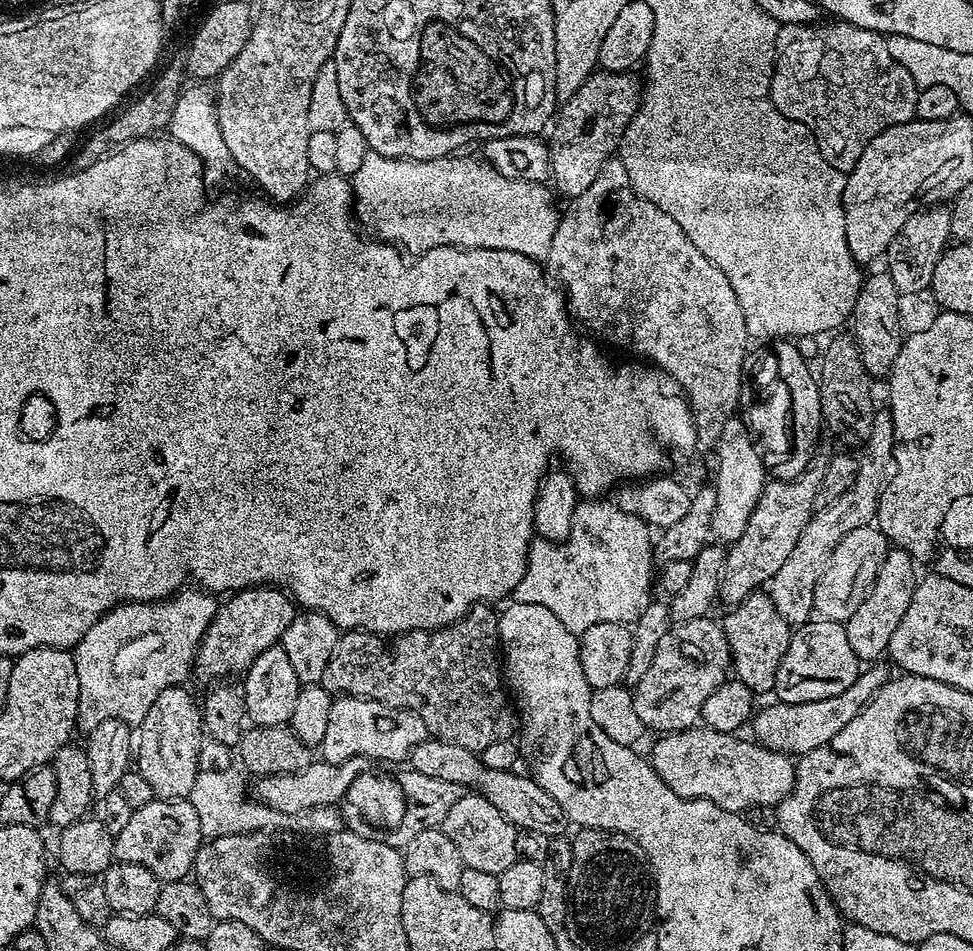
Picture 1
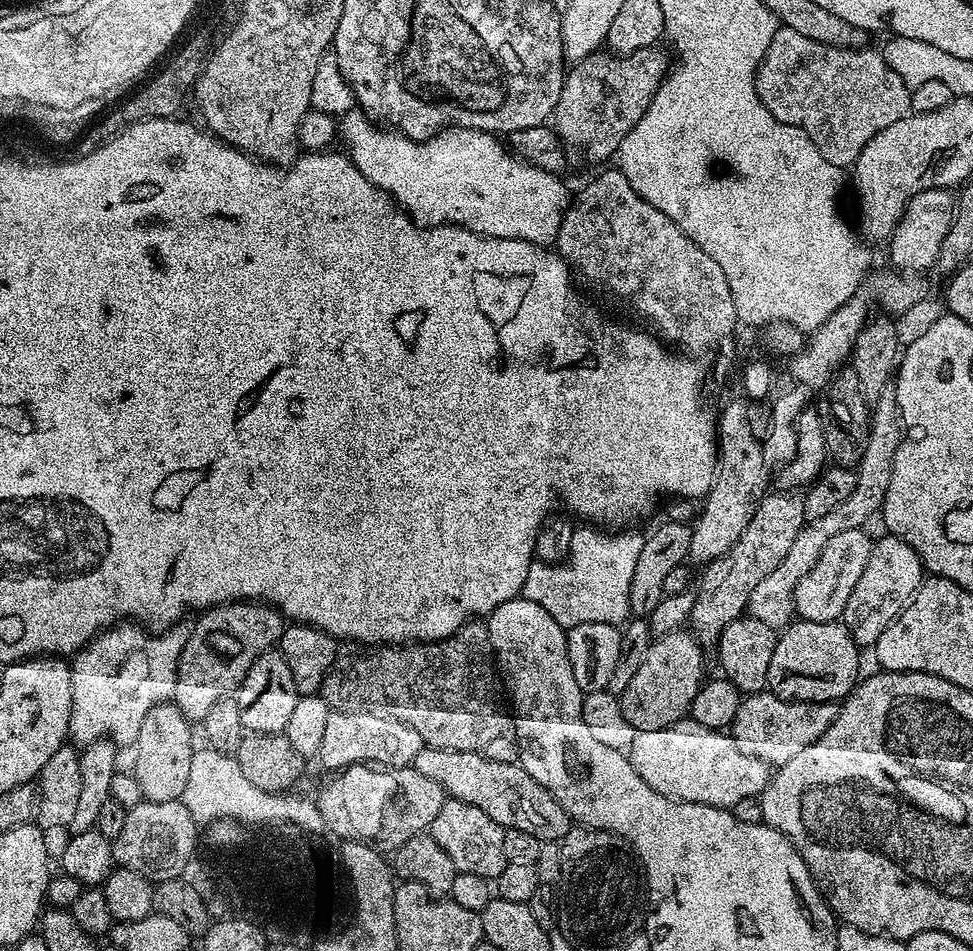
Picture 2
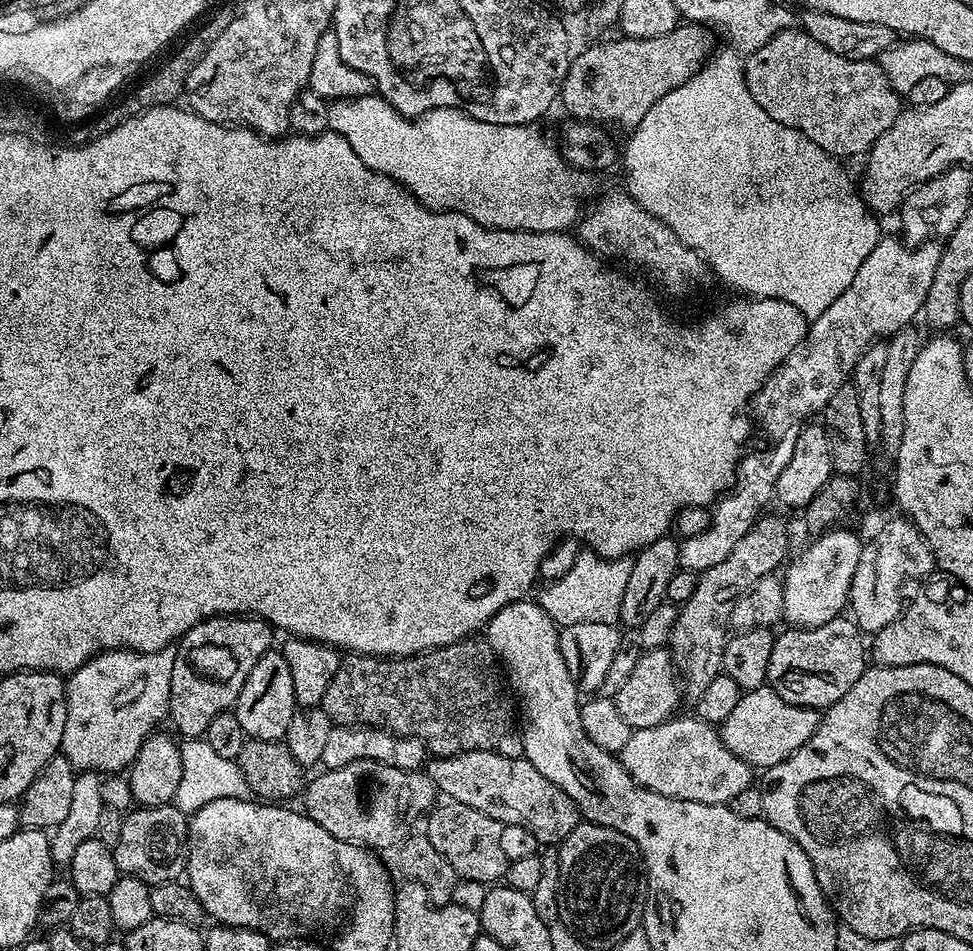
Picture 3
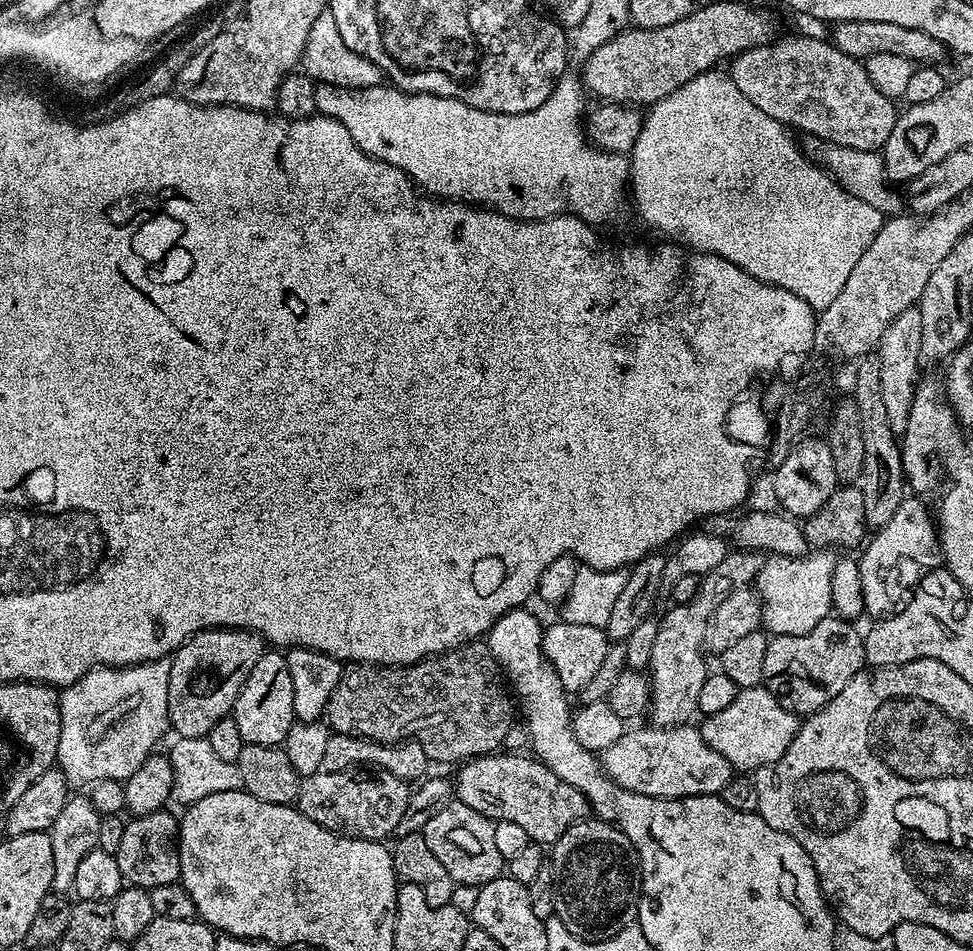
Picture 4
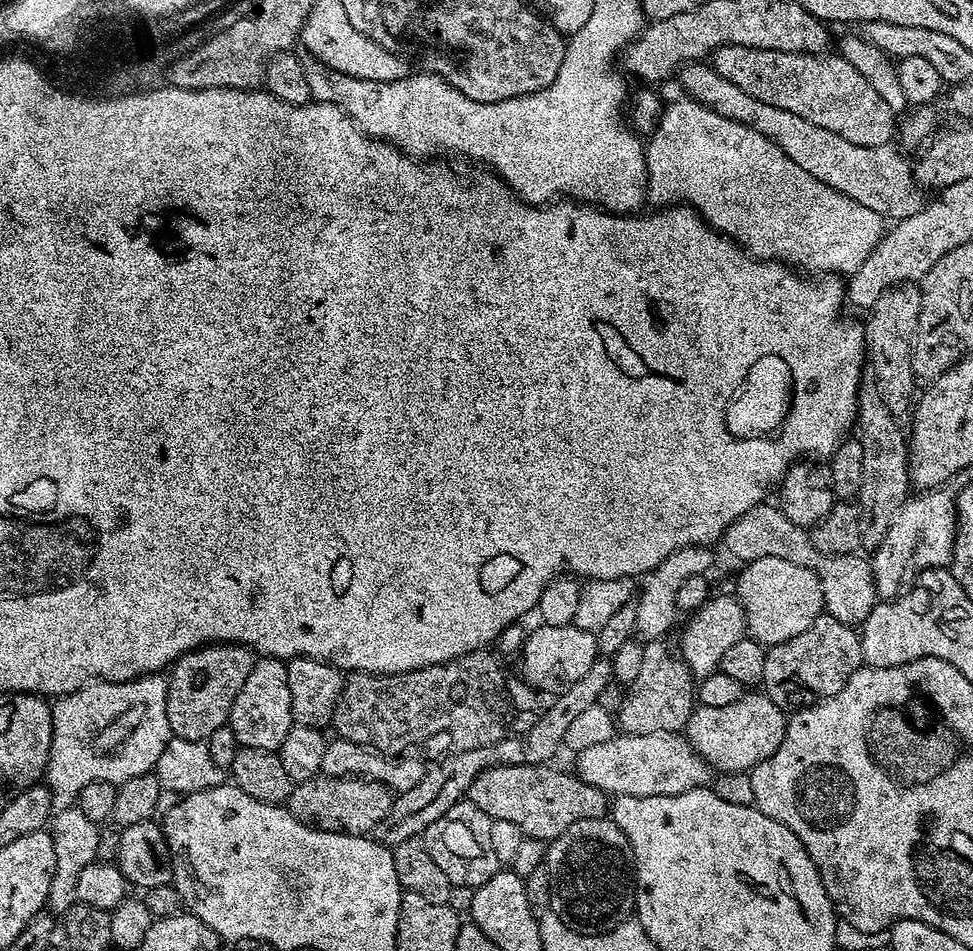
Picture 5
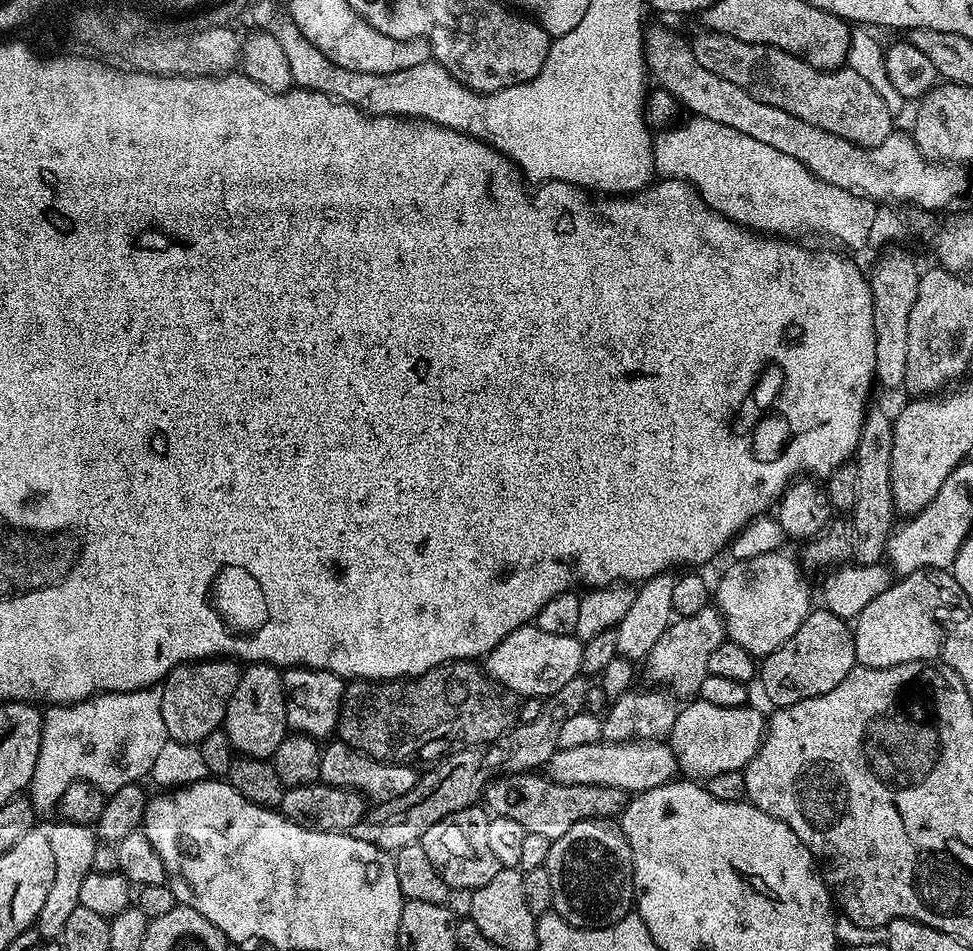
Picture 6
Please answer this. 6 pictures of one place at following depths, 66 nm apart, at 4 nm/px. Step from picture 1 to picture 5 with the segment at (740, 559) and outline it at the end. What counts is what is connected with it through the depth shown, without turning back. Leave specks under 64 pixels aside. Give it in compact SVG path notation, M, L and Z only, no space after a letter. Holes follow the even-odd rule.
M661 638L658 640L649 640L644 644L644 653L642 654L642 666L638 673L638 678L634 678L634 682L627 689L628 697L620 704L620 709L615 709L614 715L616 722L621 733L633 736L634 734L662 734L663 732L679 732L683 733L688 726L688 719L692 717L692 710L694 707L694 677L691 670L688 669L688 665L680 659L679 655L668 645L667 639Z

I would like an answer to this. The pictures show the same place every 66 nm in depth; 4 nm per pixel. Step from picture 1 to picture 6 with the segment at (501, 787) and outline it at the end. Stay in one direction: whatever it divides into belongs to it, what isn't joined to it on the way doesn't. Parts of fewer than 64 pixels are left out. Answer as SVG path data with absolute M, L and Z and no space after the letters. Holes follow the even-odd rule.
M531 771L497 776L491 780L484 790L482 804L492 816L514 818L525 832L542 834L542 838L554 841L562 838L562 834L566 834L566 830L579 820L619 817L629 799L629 793L620 788L555 784L547 775Z

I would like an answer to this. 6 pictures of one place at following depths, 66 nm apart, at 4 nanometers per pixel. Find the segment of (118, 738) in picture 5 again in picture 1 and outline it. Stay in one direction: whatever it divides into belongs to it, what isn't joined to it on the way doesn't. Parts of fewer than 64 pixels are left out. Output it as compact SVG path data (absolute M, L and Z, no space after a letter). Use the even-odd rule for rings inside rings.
M185 586L173 596L151 602L125 602L110 609L77 642L72 657L78 670L78 724L81 729L91 730L107 720L121 720L129 726L139 726L146 718L154 698L162 690L185 683L188 671L193 671L196 653L204 643L210 622L214 618L218 600L196 586Z

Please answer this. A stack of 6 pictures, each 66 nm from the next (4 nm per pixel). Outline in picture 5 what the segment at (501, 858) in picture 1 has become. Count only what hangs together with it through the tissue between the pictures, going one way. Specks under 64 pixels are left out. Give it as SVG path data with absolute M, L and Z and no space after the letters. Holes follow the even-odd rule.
M461 802L450 806L450 810L446 810L438 822L434 822L422 833L426 850L430 850L430 858L434 858L434 863L446 873L452 885L478 889L490 882L496 872L501 871L502 861L498 854L494 854L490 838L492 822L485 812L478 810L478 806Z

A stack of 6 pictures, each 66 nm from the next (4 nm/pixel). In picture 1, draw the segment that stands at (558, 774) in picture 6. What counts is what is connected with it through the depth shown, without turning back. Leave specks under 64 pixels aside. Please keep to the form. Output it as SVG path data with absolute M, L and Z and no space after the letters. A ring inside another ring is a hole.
M703 726L670 732L657 739L660 741L652 748L650 763L658 778L674 794L687 800L709 800L714 806L737 814L743 814L748 807L779 804L794 786L793 757L740 738L731 732L716 732Z

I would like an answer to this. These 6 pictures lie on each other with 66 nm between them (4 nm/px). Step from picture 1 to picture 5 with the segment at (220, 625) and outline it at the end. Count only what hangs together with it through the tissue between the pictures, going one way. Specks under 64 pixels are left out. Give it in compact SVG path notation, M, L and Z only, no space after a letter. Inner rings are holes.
M227 642L205 644L203 648L179 656L166 676L166 718L170 718L173 737L207 741L214 730L225 727L232 713L234 698L238 698L238 690L242 690L242 682L250 678L250 670L256 662L252 649Z

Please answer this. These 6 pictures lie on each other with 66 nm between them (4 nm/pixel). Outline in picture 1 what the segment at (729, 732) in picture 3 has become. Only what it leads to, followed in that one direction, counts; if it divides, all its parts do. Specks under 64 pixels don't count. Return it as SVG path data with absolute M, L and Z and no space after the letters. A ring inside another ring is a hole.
M880 666L869 667L872 668L869 672L868 669L861 671L854 686L850 686L850 690L842 690L842 694L834 698L818 698L818 702L797 704L771 702L772 704L766 705L764 709L761 707L750 721L750 729L752 728L753 732L751 735L755 743L775 752L791 754L796 758L810 750L818 750L831 744L834 734L838 734L838 730L846 726L846 722L851 722L872 701L872 695L890 679L890 673L886 669L876 667Z

